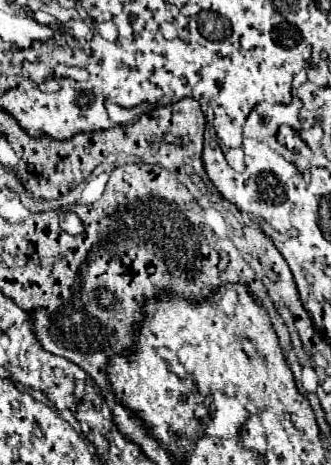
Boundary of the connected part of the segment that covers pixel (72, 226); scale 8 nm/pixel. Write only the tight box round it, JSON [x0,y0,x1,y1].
[60,212,84,234]

